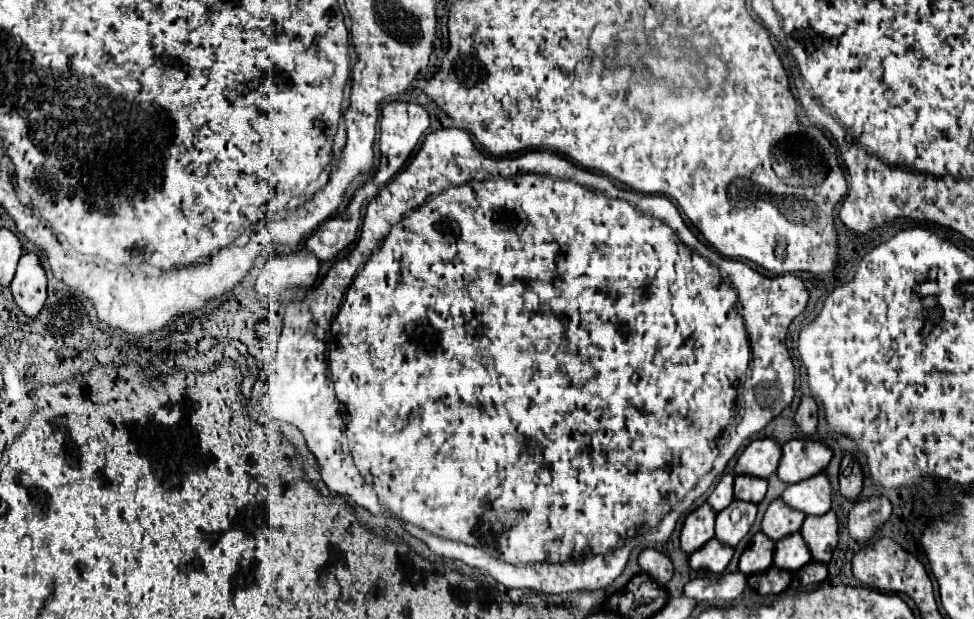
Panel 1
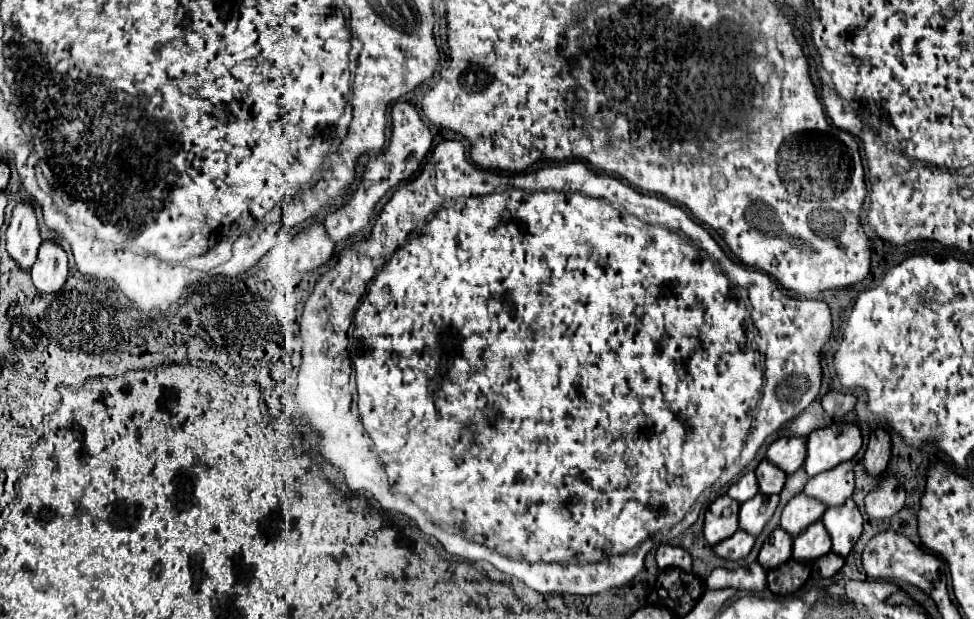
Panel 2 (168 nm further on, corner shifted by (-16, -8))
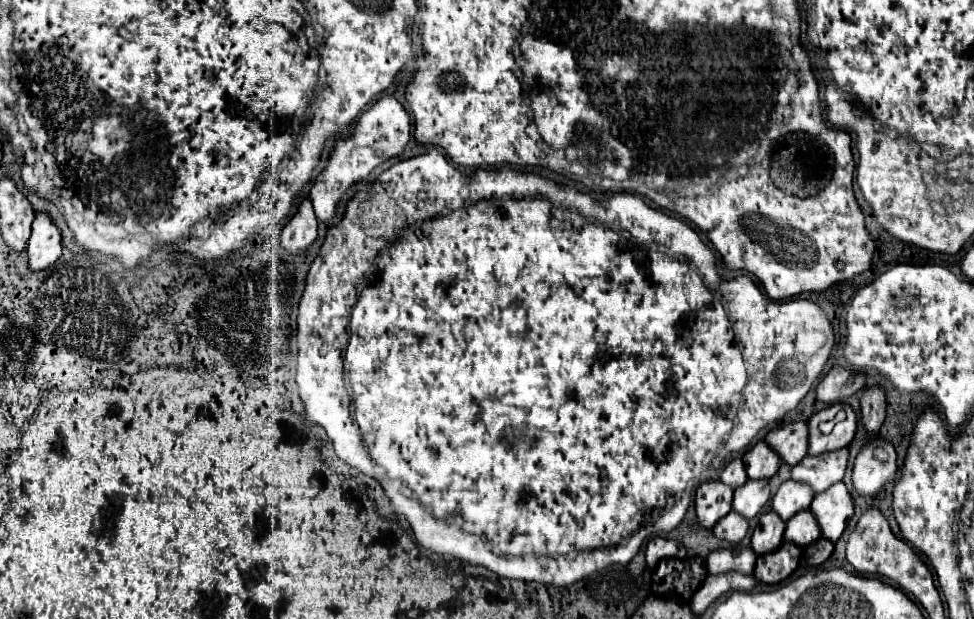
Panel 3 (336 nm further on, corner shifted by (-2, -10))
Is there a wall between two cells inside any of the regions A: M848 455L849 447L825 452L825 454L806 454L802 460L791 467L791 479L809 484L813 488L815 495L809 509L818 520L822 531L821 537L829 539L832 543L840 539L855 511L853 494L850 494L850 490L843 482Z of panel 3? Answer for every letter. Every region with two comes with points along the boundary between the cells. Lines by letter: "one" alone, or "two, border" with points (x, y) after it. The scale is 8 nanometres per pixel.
A: two, border (842, 481), (836, 481), (826, 489), (815, 493)

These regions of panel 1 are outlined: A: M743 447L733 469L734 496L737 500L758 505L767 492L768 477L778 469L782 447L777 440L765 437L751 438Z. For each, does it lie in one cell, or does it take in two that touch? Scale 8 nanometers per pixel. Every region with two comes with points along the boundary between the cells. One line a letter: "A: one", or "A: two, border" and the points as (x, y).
A: two, border (735, 475), (745, 473), (766, 479)

